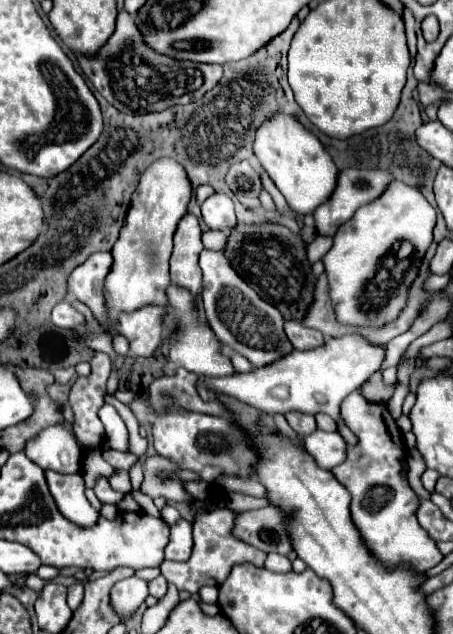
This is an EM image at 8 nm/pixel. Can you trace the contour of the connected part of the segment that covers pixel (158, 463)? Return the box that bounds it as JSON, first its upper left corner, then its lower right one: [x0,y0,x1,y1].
[142,456,194,502]

